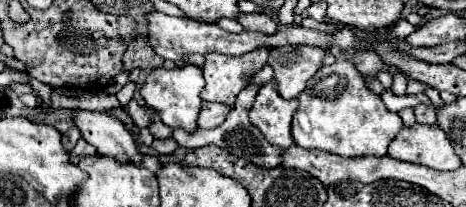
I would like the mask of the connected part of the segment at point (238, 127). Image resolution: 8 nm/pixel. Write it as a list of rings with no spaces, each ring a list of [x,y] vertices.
[[[264,66],[262,70],[258,70],[256,74],[254,74],[254,82],[250,84],[250,86],[246,86],[240,94],[238,94],[238,98],[236,98],[236,104],[234,104],[234,110],[230,112],[230,116],[224,120],[224,124],[220,124],[220,126],[216,126],[216,128],[210,128],[210,130],[196,130],[194,134],[188,134],[186,130],[174,130],[174,134],[172,134],[172,138],[180,144],[180,146],[184,146],[184,148],[200,148],[200,146],[206,146],[206,144],[216,144],[216,146],[220,146],[220,148],[226,148],[230,154],[234,154],[234,156],[242,156],[242,158],[246,158],[246,160],[250,160],[250,162],[254,162],[256,166],[262,166],[262,168],[274,168],[274,166],[280,166],[280,154],[282,154],[282,150],[278,148],[278,146],[272,146],[272,144],[268,144],[266,142],[266,138],[250,124],[250,120],[248,120],[248,110],[252,108],[252,102],[254,102],[254,98],[256,98],[256,92],[258,92],[258,88],[262,86],[262,84],[266,84],[268,80],[272,78],[272,68],[270,66]]]

